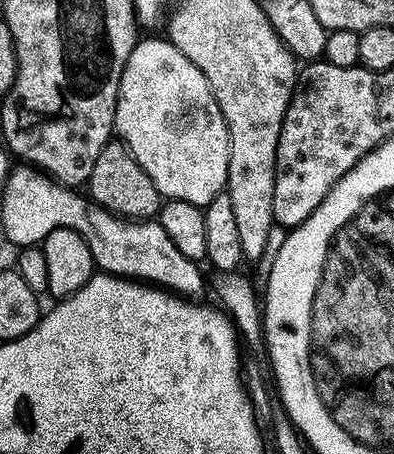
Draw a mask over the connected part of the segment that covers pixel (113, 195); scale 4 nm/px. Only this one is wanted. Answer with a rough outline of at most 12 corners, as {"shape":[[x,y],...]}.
{"shape":[[120,140],[103,148],[87,194],[126,220],[156,219],[163,195]]}

